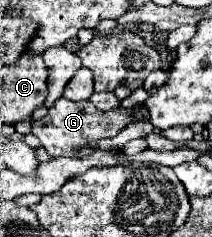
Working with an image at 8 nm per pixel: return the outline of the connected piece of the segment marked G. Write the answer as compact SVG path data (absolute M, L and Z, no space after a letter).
M60 98L52 108L48 108L48 114L36 122L32 122L32 134L40 138L42 146L46 152L56 158L56 156L68 156L74 158L78 156L82 146L92 146L96 148L100 138L112 138L116 136L122 128L126 128L130 122L138 122L134 116L134 108L116 108L116 110L96 110L96 106L90 100L84 102L72 102L66 98Z

